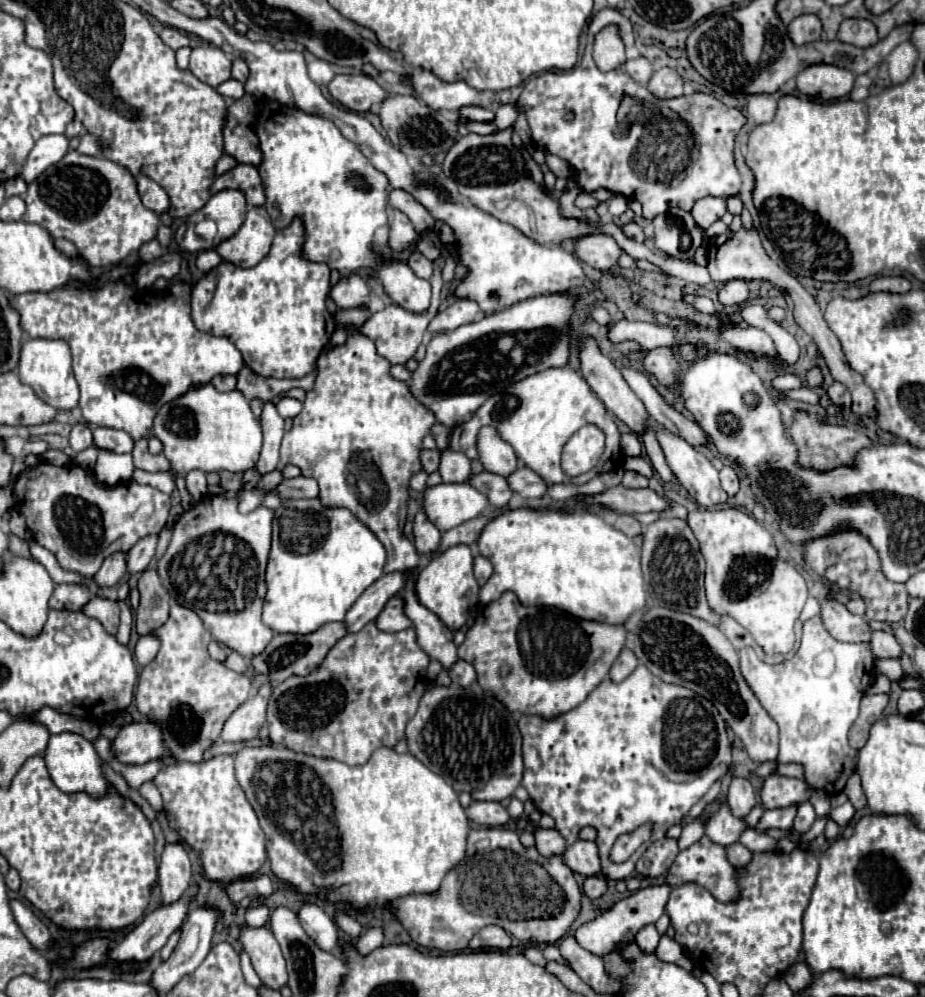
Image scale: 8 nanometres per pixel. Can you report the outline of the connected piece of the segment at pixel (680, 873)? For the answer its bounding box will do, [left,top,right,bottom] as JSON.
[665,835,741,903]

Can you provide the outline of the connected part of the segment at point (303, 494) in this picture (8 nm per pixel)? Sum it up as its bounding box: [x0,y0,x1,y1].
[275,475,319,499]

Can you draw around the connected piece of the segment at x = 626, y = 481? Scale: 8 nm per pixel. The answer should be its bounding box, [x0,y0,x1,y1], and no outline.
[621,471,649,489]

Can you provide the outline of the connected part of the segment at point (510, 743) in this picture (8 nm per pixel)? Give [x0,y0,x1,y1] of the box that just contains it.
[407,685,523,801]

